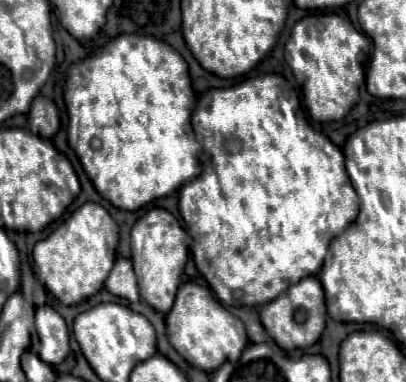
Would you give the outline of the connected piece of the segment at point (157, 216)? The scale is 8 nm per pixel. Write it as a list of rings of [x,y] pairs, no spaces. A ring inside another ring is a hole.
[[[164,208],[148,210],[132,228],[132,264],[138,278],[138,286],[142,288],[142,300],[146,300],[158,312],[170,312],[174,304],[180,286],[180,276],[188,260],[190,242],[192,242],[190,234]],[[140,266],[142,266],[142,274],[140,274]]]

